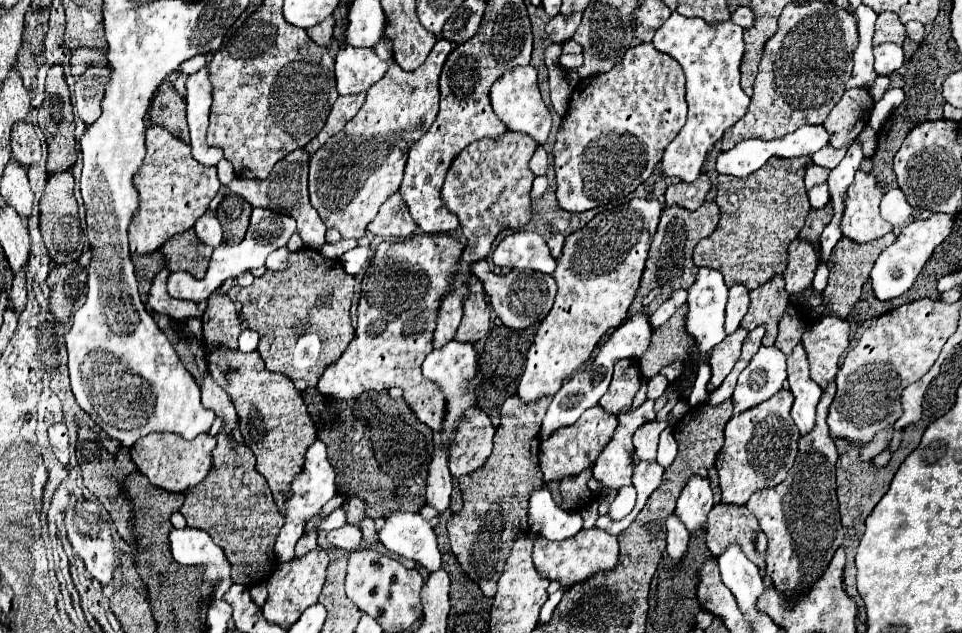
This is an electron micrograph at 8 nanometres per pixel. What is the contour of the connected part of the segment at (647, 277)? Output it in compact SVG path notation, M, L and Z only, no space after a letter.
M707 199L697 211L689 211L679 205L665 207L661 213L661 221L657 227L657 233L653 235L653 243L649 249L649 259L641 277L641 285L637 289L635 301L629 307L627 315L639 313L639 311L649 311L653 313L663 301L669 299L669 295L675 289L689 289L693 285L697 267L693 263L693 249L695 245L711 235L719 223L719 207L713 199Z

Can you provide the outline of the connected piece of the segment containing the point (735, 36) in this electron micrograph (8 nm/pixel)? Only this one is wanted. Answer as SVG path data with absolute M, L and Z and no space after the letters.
M673 11L673 15L657 29L653 45L673 59L681 59L679 63L687 77L687 123L665 149L661 175L679 177L681 181L695 181L709 149L721 139L727 127L745 115L749 105L749 97L739 85L739 67L745 53L743 29L731 19L713 25L705 19L689 19Z

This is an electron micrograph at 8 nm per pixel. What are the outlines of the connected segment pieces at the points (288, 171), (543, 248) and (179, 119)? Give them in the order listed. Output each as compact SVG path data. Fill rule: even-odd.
M297 149L297 151L289 153L283 161L279 161L267 179L263 179L263 181L259 181L259 179L255 179L255 181L253 179L235 179L233 183L229 183L229 189L233 193L239 193L253 207L271 209L275 213L283 213L283 215L293 217L297 221L297 231L299 231L305 247L319 251L325 243L325 229L327 227L325 227L323 219L319 217L319 213L309 203L309 191L307 191L309 171L307 169L309 169L309 153L305 149Z
M517 231L503 237L493 251L493 263L511 269L535 269L541 273L553 273L557 267L545 239L533 231Z
M165 81L157 89L151 101L149 123L165 127L177 139L189 143L189 131L187 131L187 121L185 121L185 101L177 95L175 87L169 81Z

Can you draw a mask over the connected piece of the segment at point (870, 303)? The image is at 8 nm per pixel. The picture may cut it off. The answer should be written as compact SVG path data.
M863 293L861 299L857 301L857 305L853 307L849 319L847 319L849 325L851 325L851 335L855 335L867 321L887 313L889 309L891 309L891 305L885 303L885 301L879 301L875 297L875 293Z

